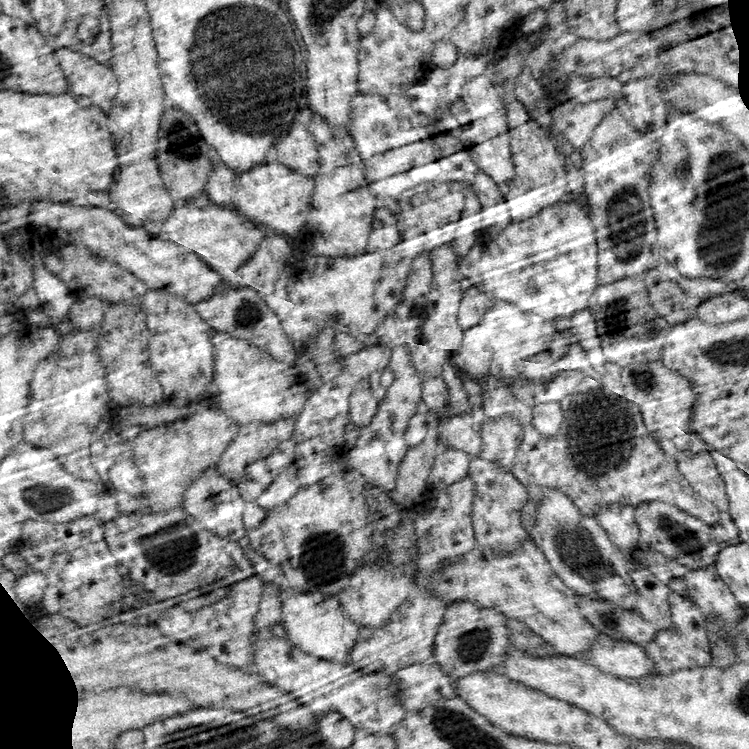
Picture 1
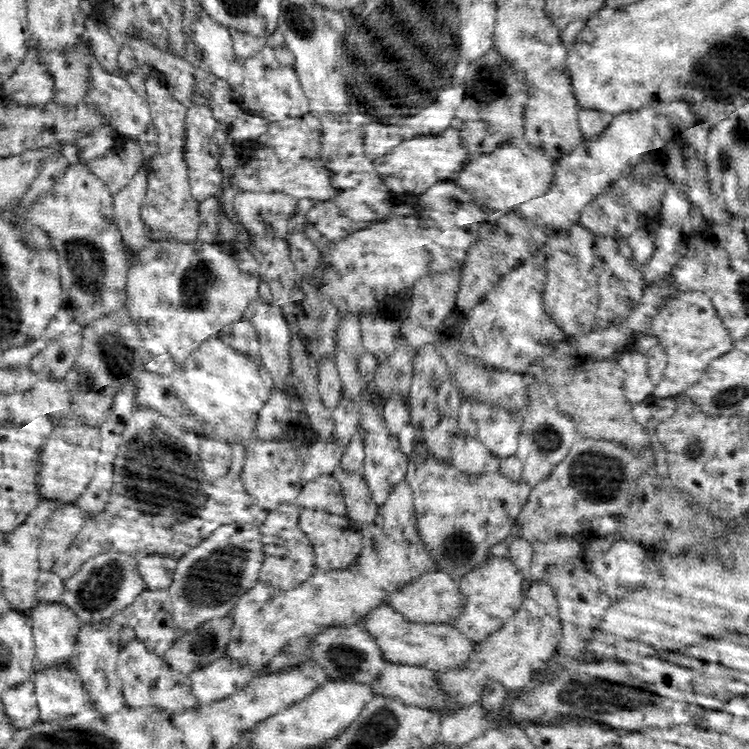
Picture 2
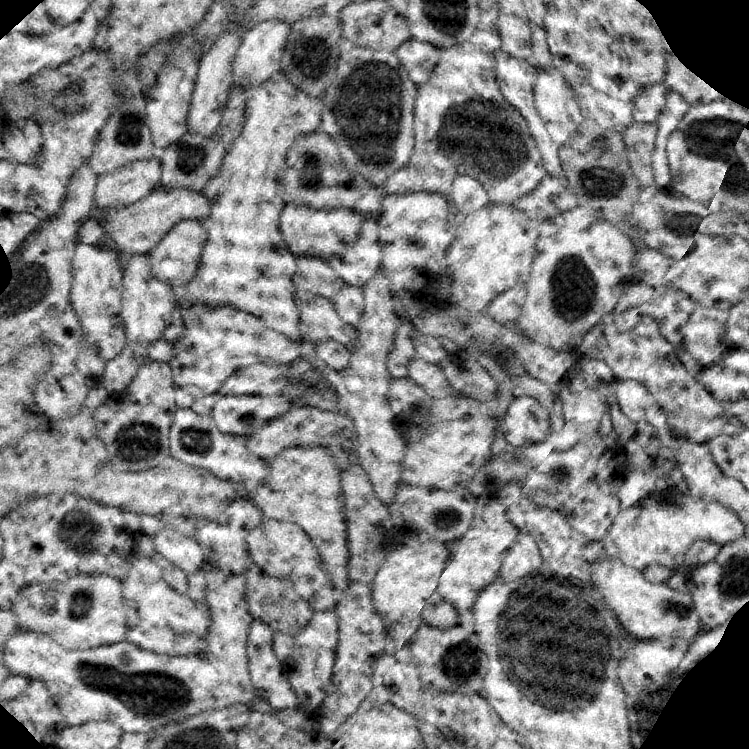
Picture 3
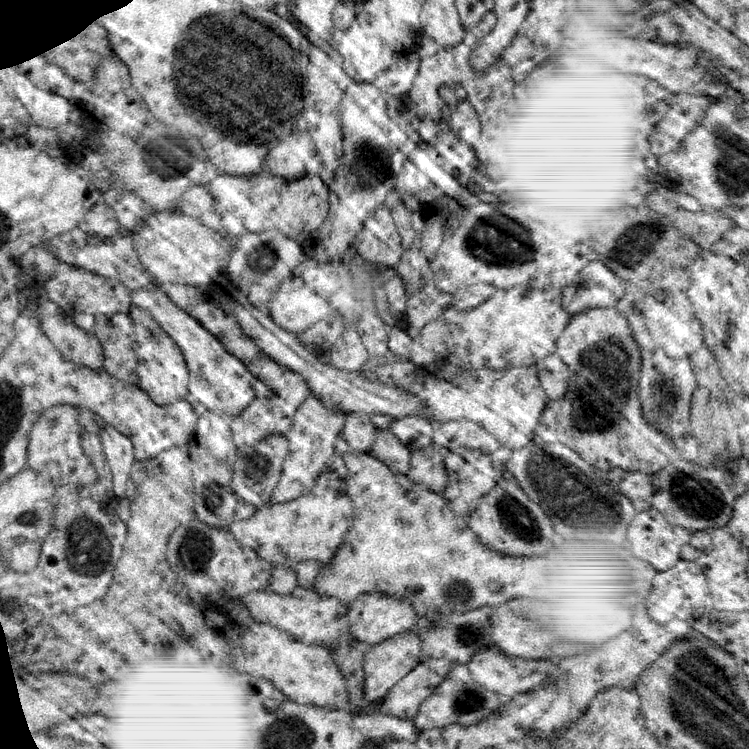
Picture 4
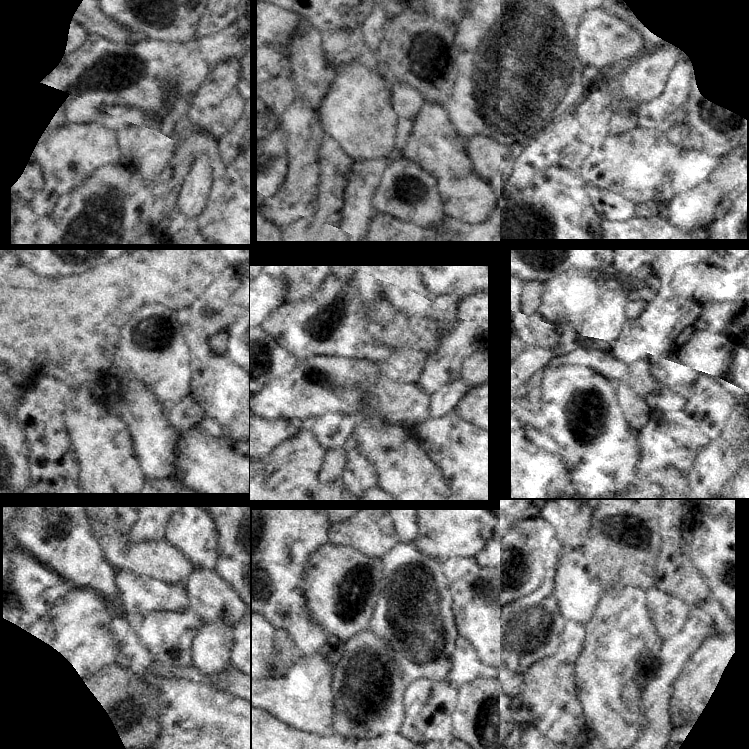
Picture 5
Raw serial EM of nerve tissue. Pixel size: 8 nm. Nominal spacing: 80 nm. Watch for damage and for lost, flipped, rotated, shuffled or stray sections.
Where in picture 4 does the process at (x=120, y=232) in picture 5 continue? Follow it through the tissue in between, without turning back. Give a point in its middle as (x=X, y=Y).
(x=81, y=552)

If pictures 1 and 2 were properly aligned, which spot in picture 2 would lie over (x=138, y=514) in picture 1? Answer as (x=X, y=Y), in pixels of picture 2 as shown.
(x=630, y=432)

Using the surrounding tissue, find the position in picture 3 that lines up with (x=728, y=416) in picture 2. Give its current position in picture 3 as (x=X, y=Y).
(x=69, y=575)

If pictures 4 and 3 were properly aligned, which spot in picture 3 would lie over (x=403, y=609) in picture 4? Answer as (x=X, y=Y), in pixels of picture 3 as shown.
(x=186, y=236)

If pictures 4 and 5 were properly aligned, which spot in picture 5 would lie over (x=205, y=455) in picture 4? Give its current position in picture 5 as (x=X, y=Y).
(x=236, y=282)

